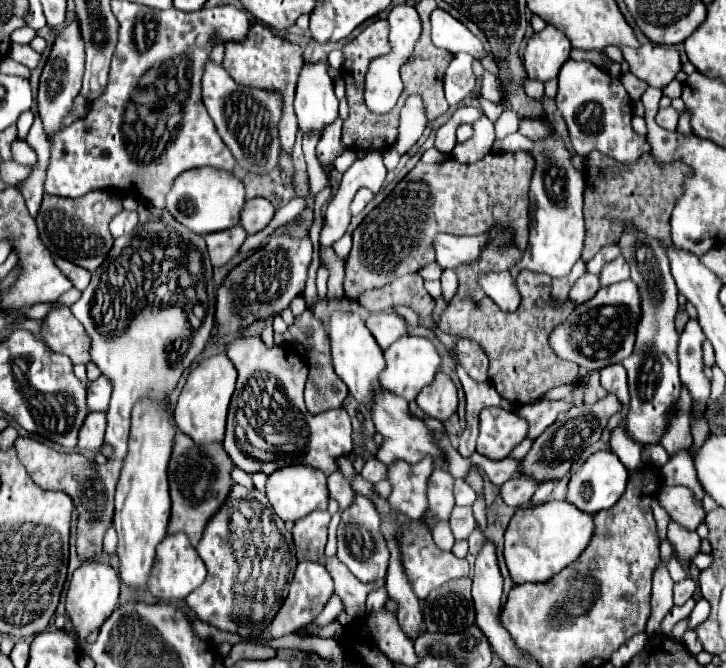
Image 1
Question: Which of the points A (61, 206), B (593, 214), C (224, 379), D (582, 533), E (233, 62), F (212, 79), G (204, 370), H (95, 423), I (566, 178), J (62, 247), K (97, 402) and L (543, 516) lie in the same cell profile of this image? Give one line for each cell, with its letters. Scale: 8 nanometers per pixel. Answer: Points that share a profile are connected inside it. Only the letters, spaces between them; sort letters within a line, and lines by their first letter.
A J
B
C G
D L
E
F
H
I
K

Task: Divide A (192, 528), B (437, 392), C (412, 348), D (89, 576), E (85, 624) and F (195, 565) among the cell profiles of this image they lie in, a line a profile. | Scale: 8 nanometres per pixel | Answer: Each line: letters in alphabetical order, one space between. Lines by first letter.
A
B
C
D E
F

